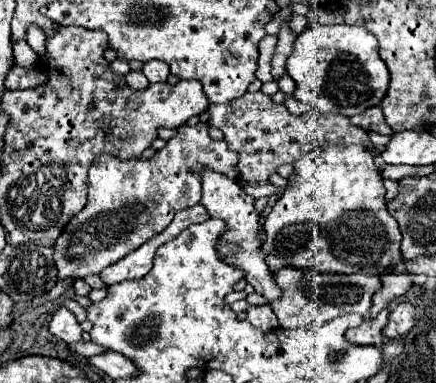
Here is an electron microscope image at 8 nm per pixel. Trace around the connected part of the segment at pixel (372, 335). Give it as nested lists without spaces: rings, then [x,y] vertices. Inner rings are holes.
[[[384,309],[384,311],[380,311],[378,317],[364,319],[362,325],[346,331],[346,339],[352,345],[376,345],[376,347],[382,347],[382,343],[384,343],[382,329],[384,329],[384,323],[388,319],[388,313],[390,313],[390,309]]]

